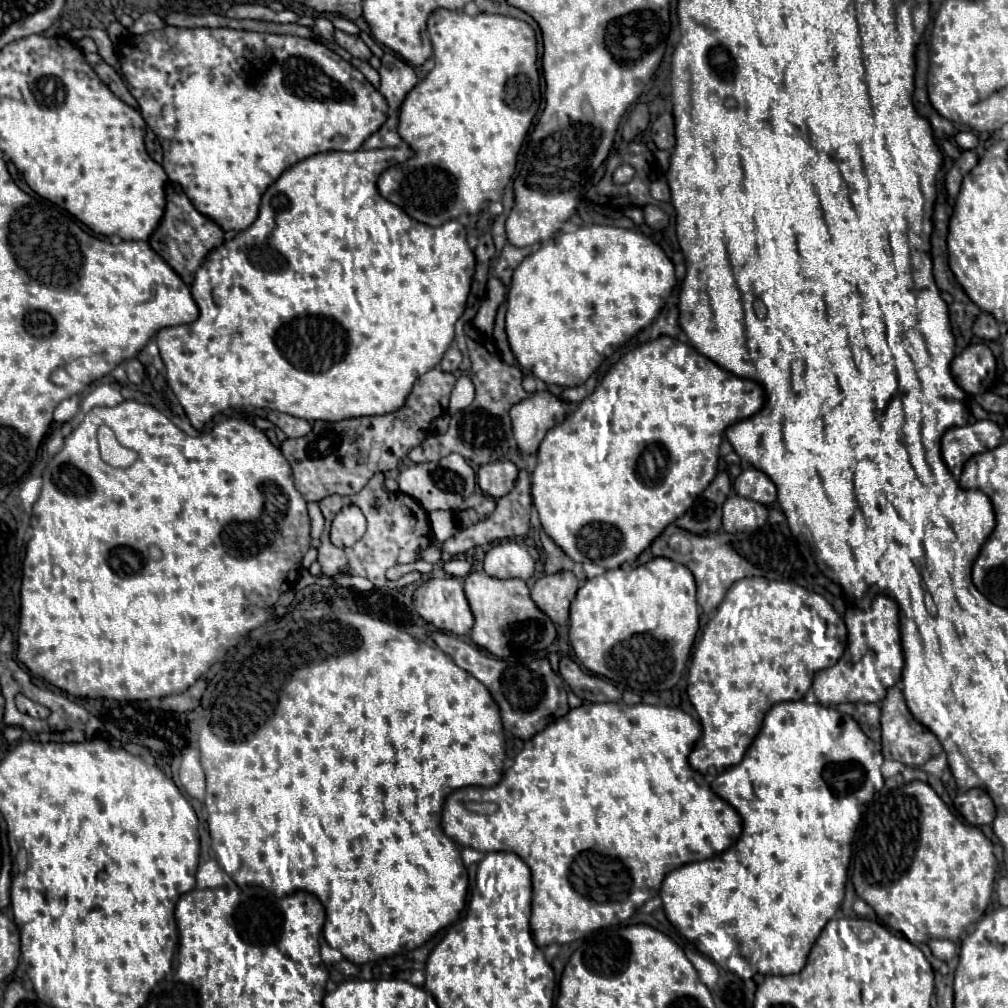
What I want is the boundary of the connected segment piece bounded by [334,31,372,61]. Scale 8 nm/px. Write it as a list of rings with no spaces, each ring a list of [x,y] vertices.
[[[334,31],[334,39],[336,39],[336,43],[338,43],[340,47],[344,47],[352,57],[358,57],[358,59],[364,59],[364,61],[368,61],[368,59],[372,57],[368,45],[366,45],[360,37],[356,37],[356,35],[348,35],[348,33],[344,33],[344,31]]]

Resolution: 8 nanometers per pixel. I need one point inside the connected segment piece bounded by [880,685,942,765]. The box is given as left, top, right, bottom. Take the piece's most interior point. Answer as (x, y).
(902, 736)

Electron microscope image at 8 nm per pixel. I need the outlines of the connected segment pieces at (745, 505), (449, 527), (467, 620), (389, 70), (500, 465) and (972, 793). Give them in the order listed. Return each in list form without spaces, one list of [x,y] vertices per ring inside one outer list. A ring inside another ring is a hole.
[[[730,495],[724,503],[724,531],[754,531],[768,521],[768,507],[740,497]]]
[[[430,511],[428,517],[430,517],[432,535],[438,541],[446,541],[448,537],[452,537],[452,535],[456,535],[460,531],[452,511]]]
[[[452,575],[424,581],[414,591],[414,607],[424,621],[446,633],[466,635],[474,625],[462,579]]]
[[[394,51],[384,53],[378,73],[382,79],[380,93],[386,97],[390,109],[398,109],[408,91],[418,83],[418,75],[414,73],[414,69]]]
[[[512,461],[486,463],[478,469],[478,485],[486,495],[498,499],[510,493],[510,489],[514,487],[516,475],[518,475],[518,467]]]
[[[970,789],[962,795],[958,795],[954,799],[954,807],[958,813],[962,813],[962,817],[970,825],[992,823],[994,815],[996,815],[990,795],[986,795],[986,791],[982,791],[982,789]]]

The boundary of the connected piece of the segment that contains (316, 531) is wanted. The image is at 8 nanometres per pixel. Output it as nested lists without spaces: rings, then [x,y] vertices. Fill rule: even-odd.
[[[308,503],[308,511],[310,511],[310,521],[312,521],[312,539],[320,539],[320,533],[322,533],[322,527],[324,527],[324,519],[322,519],[318,503]]]

